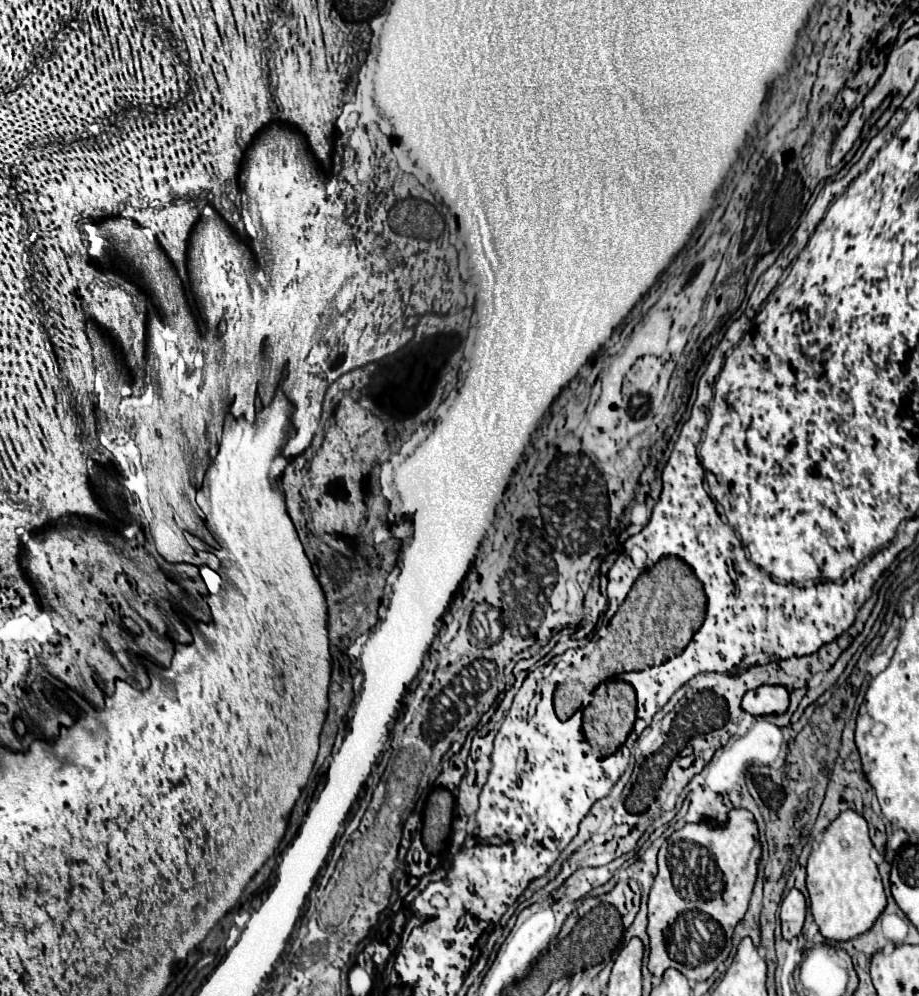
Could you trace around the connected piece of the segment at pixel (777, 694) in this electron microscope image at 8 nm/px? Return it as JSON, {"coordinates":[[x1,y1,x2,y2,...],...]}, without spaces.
{"coordinates":[[759,686,755,690,749,690,741,700,741,708,753,716,783,714,787,706,789,692,783,686]]}

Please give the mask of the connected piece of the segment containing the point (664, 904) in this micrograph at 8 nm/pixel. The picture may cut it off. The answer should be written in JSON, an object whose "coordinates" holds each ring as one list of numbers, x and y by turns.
{"coordinates":[[731,810,729,822,723,828,713,828,707,822,687,824,673,832,667,844,659,850,659,874,649,894,649,938,651,956,649,970,661,978,667,968,675,968,689,980,707,980,731,952,731,936,737,922,743,920,749,898,757,880,757,864,761,858,761,842,757,822,749,810]]}

